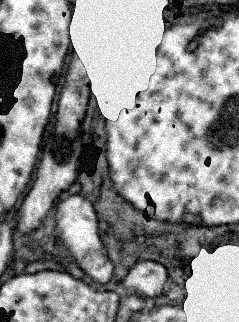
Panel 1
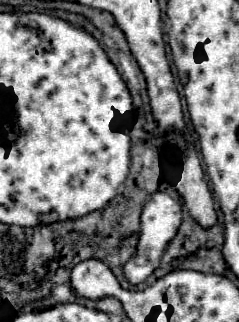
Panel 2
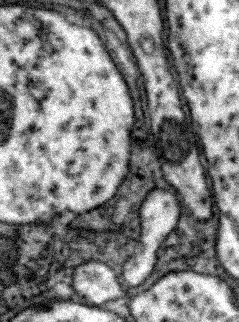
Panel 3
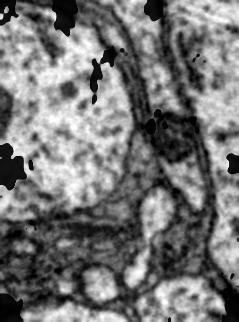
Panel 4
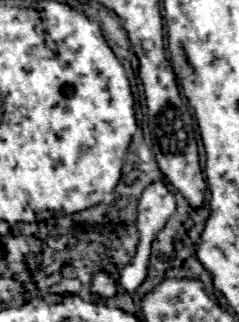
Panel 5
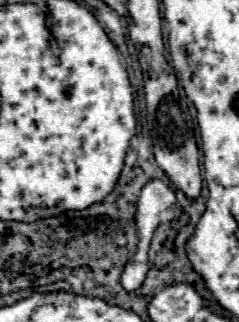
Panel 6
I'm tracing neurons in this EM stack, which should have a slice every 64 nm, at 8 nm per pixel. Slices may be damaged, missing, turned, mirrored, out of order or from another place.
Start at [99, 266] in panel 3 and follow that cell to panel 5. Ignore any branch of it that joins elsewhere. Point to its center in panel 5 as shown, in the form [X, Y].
[103, 286]

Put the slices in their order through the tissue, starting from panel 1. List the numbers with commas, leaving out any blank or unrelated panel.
1, 2, 3, 4, 5, 6

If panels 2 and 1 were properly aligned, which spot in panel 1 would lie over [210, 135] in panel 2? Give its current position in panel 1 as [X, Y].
[28, 135]

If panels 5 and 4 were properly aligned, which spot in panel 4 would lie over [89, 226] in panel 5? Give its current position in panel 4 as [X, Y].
[89, 226]

